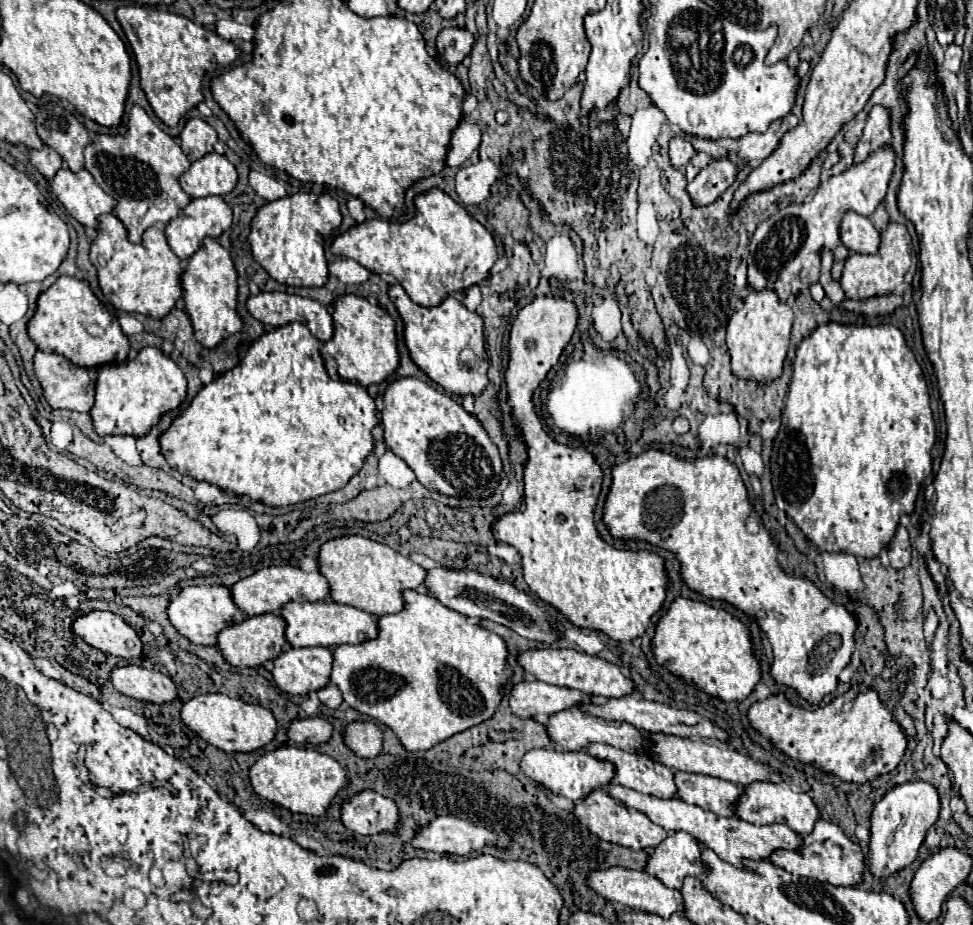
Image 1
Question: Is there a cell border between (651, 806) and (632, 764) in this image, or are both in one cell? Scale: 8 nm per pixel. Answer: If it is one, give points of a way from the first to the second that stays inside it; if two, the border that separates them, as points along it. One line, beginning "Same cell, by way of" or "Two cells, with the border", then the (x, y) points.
Two cells, with the border (615, 783), (630, 788), (631, 791), (655, 796), (662, 800), (677, 799), (678, 797)

